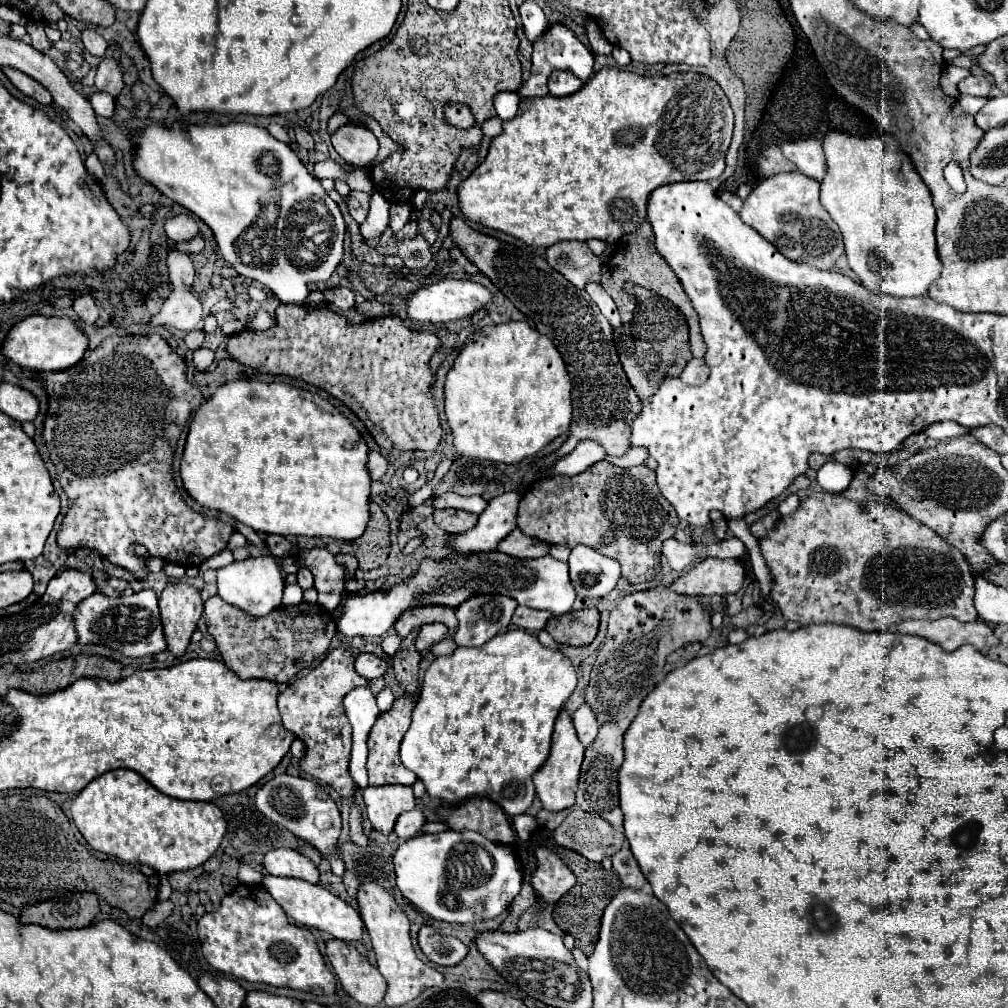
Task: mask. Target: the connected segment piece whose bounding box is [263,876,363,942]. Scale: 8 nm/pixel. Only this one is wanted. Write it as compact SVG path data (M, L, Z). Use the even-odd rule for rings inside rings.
M265 876L263 886L273 896L273 900L285 910L285 914L289 918L293 918L297 924L323 930L323 932L327 932L339 940L345 940L345 942L361 940L363 922L361 922L357 910L351 908L347 902L343 902L339 896L331 894L327 888L323 888L319 884L309 884L305 880L279 878L279 876Z

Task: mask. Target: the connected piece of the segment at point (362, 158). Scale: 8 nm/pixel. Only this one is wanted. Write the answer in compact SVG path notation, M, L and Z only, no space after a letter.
M345 124L331 134L331 144L337 154L355 168L371 168L373 158L377 156L379 142L375 134L363 124Z

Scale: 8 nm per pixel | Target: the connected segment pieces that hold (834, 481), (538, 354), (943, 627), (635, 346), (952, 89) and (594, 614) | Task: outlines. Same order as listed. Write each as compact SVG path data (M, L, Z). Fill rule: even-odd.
M835 460L827 462L817 470L817 482L829 494L843 492L849 486L851 478L853 478L853 472L845 464L839 464Z
M527 322L491 324L459 352L445 378L445 414L457 456L517 464L571 426L571 378L551 338Z
M939 618L939 620L905 620L899 626L899 632L903 634L915 634L921 638L927 638L939 646L943 646L945 652L953 652L963 644L975 646L979 652L987 652L991 646L997 646L997 638L993 634L993 628L985 622L959 622L957 618Z
M637 304L635 318L613 332L621 366L641 400L655 394L669 376L679 376L693 358L689 350L689 328L681 310L673 304Z
M947 66L944 69L945 72L943 72L943 76L940 78L942 90L947 96L957 99L960 96L960 92L957 90L957 84L970 76L970 70L957 66Z
M585 608L579 612L569 612L565 616L551 616L545 624L545 630L553 636L553 640L573 646L589 644L599 628L599 610Z

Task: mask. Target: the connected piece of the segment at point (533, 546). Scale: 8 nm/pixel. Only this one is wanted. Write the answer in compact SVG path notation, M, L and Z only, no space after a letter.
M515 528L501 544L499 550L513 558L541 558L549 554L549 544L525 536L519 528Z

